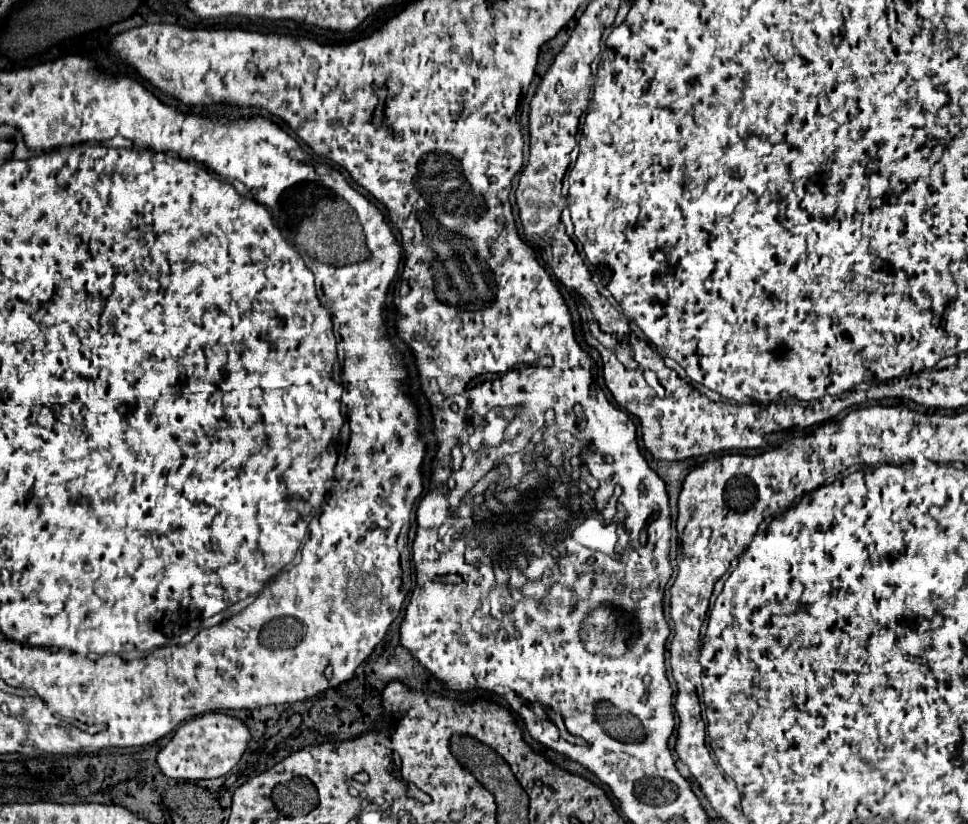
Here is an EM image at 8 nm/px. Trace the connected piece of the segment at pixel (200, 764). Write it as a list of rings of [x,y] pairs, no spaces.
[[[214,713],[182,723],[166,747],[158,753],[158,767],[172,779],[214,779],[226,775],[242,757],[250,743],[248,727],[234,717]]]

